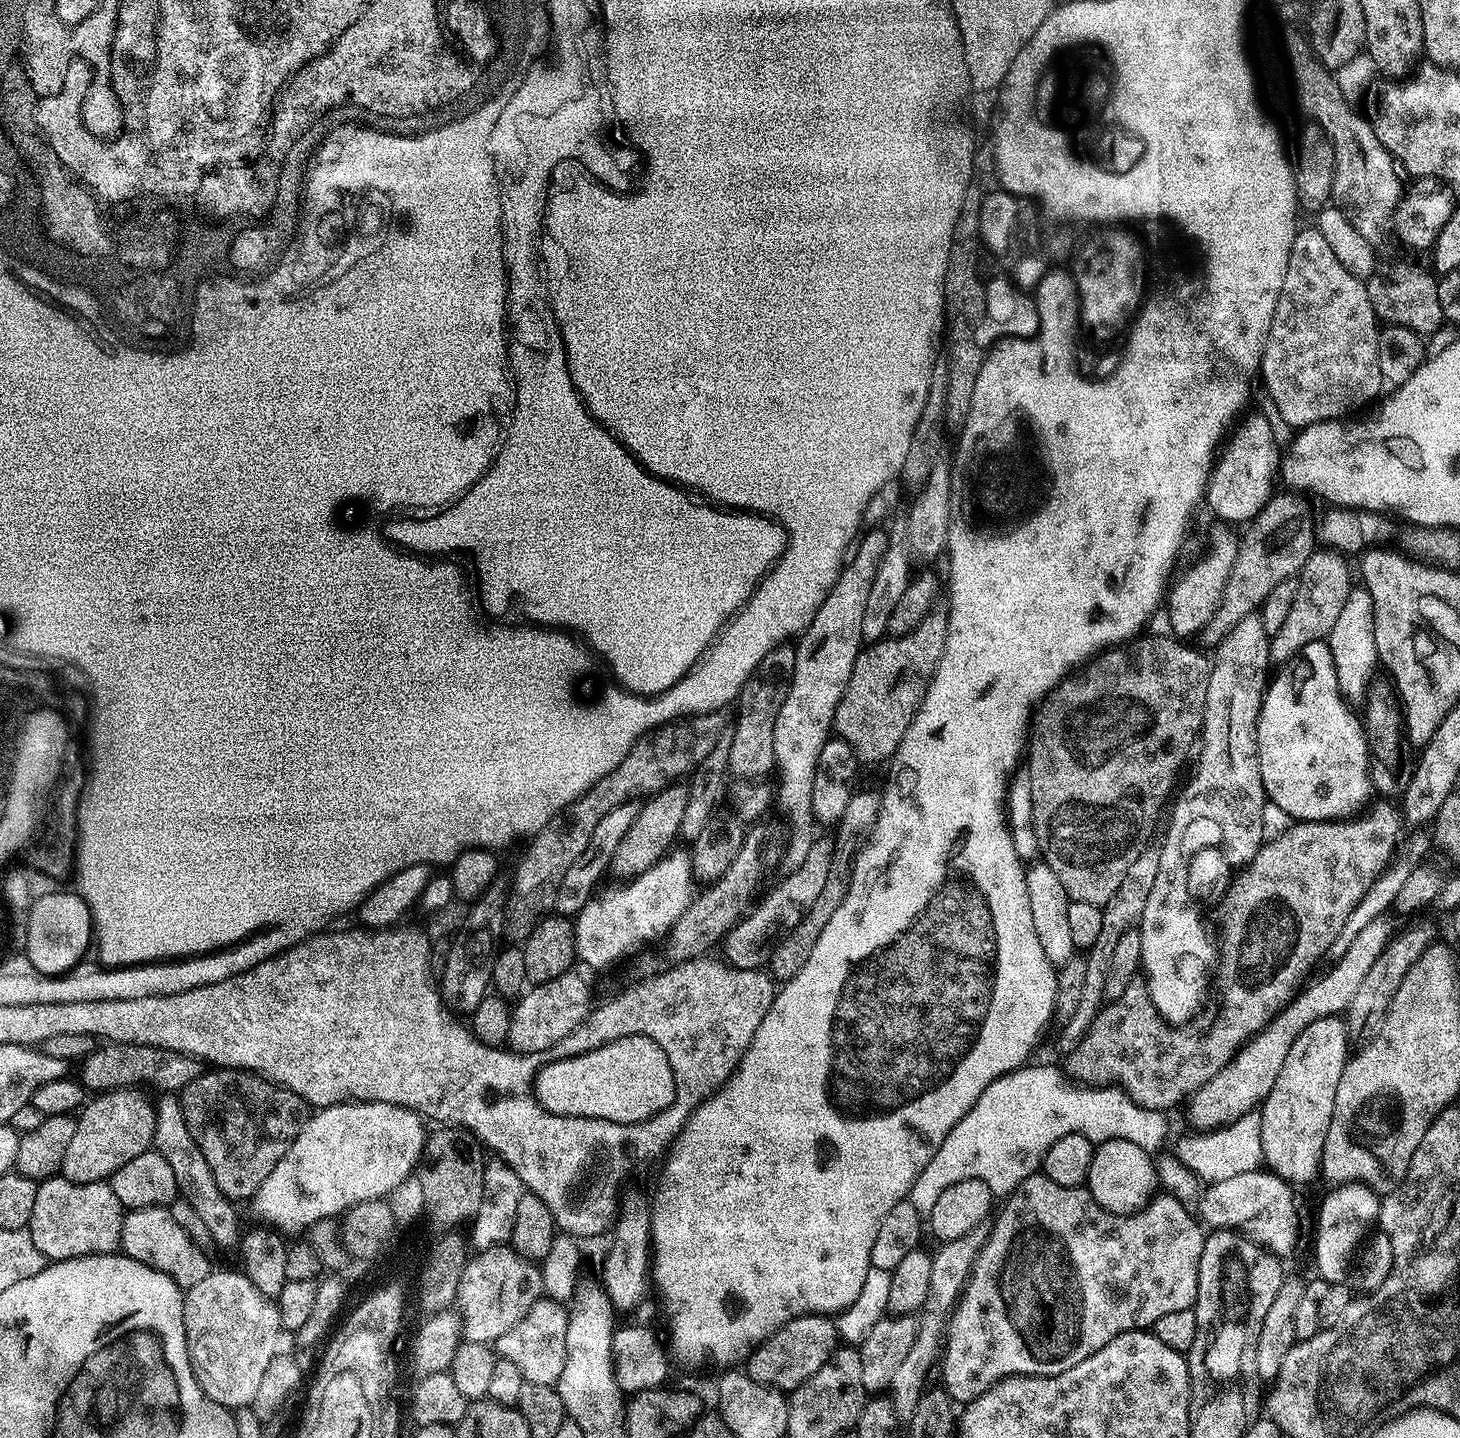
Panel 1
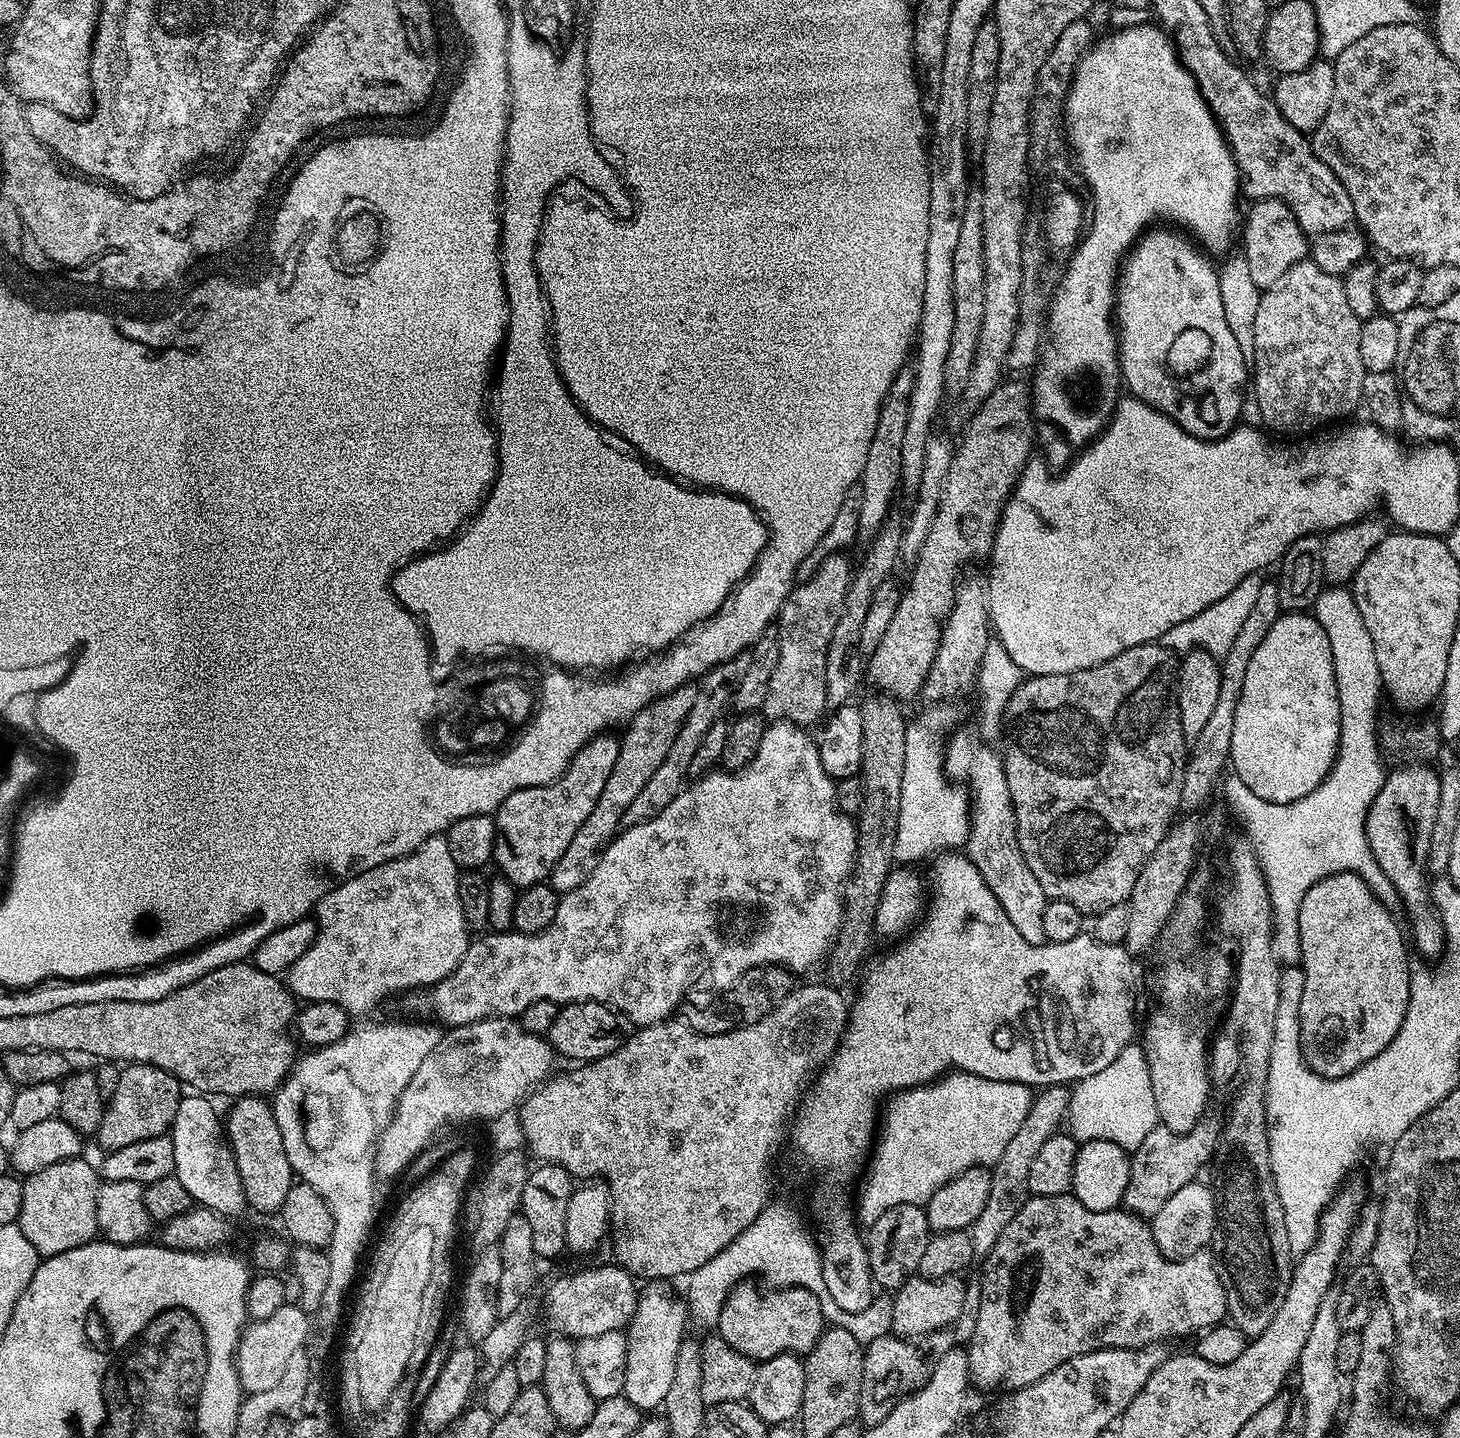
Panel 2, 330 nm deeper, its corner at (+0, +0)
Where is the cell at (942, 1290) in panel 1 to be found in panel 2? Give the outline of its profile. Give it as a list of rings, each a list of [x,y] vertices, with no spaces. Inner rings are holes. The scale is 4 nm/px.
[[[1050,1084],[1035,1093],[1018,1134],[1014,1134],[1014,1138],[1006,1142],[1002,1158],[998,1158],[998,1162],[991,1165],[990,1198],[986,1198],[986,1207],[982,1209],[982,1214],[978,1214],[971,1228],[967,1229],[973,1257],[983,1258],[990,1254],[994,1242],[1002,1238],[1002,1230],[1010,1226],[1014,1214],[1018,1214],[1018,1210],[1028,1201],[1031,1163],[1037,1157],[1038,1150],[1042,1149],[1042,1144],[1058,1132],[1061,1127],[1059,1124],[1065,1123],[1070,1101],[1072,1092],[1063,1084]]]

